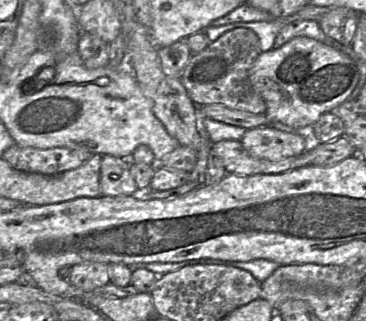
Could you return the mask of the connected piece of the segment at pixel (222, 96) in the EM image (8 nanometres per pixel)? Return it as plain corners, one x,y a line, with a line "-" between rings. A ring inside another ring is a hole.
233,29
210,42
201,52
192,54
180,75
180,80
191,100
199,107
223,104
231,109
264,113
265,103
253,91
249,81
250,70
260,53
259,38
253,30

